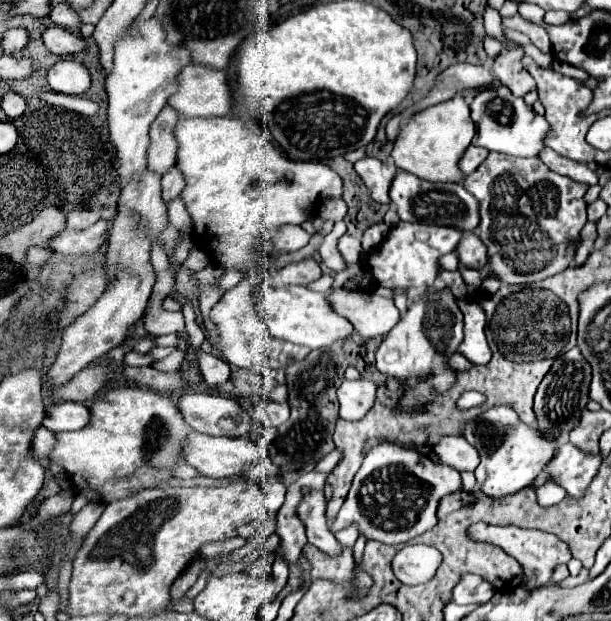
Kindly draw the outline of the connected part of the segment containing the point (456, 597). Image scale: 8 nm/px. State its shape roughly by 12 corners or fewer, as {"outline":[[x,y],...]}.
{"outline":[[475,574],[463,576],[451,592],[455,604],[483,604],[495,588]]}

